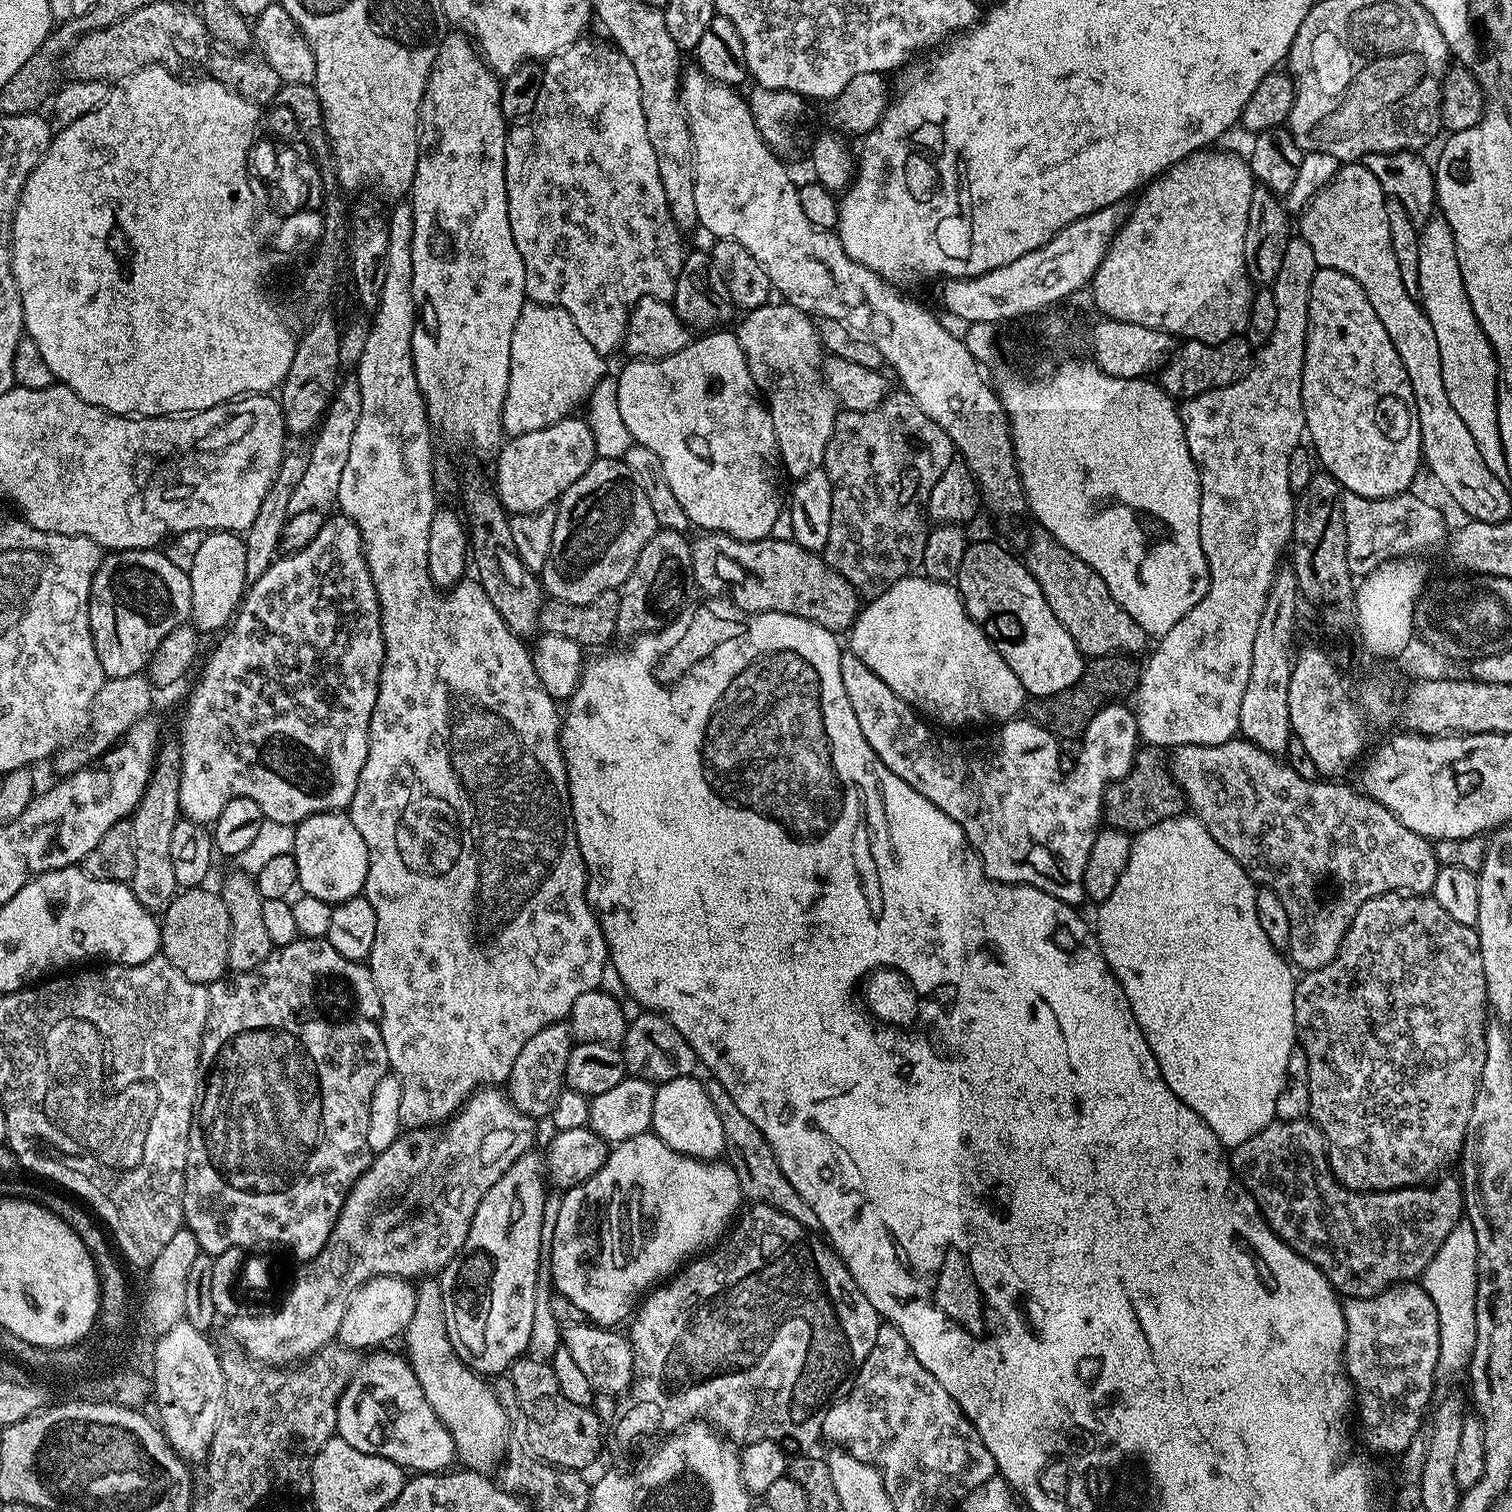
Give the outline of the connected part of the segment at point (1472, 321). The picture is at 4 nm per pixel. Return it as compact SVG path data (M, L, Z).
M1433 218L1420 228L1418 246L1418 297L1424 313L1438 334L1438 351L1442 353L1442 382L1446 382L1446 394L1458 410L1462 422L1468 424L1470 434L1482 442L1488 464L1498 479L1507 481L1506 458L1502 438L1498 434L1496 413L1496 354L1493 352L1474 310L1470 298L1466 298L1466 286L1462 282L1462 270L1458 270L1458 250L1454 246L1454 234L1442 218Z

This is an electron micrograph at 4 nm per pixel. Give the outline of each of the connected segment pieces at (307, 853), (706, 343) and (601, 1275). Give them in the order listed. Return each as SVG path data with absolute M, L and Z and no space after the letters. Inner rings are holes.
M347 811L316 812L295 825L295 829L291 856L296 859L296 883L303 895L335 906L363 893L368 873L368 851Z
M712 330L697 335L678 354L661 360L633 359L628 363L632 364L615 377L618 411L633 441L658 456L659 472L691 523L700 530L723 532L735 540L769 539L782 509L780 451L774 422L756 390L735 331Z
M651 1131L643 1132L641 1136L635 1136L615 1145L609 1151L602 1170L598 1170L598 1174L594 1174L594 1178L590 1178L585 1184L580 1184L576 1188L567 1189L563 1196L564 1201L561 1202L560 1209L556 1212L556 1225L553 1228L551 1225L550 1228L552 1280L556 1283L555 1291L559 1295L570 1298L574 1302L574 1306L578 1306L578 1310L582 1310L585 1317L597 1326L620 1326L616 1324L622 1323L624 1319L625 1323L635 1313L638 1301L649 1289L675 1276L686 1262L699 1257L705 1250L711 1249L729 1231L730 1225L737 1219L738 1213L741 1211L740 1200L742 1201L738 1174L732 1169L731 1164L695 1160L692 1156L678 1154L678 1150L670 1150L670 1146L666 1146L666 1142L662 1142L662 1138L658 1138Z

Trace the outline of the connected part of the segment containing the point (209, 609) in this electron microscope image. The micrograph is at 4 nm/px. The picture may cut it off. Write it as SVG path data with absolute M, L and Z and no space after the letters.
M234 532L207 533L187 574L192 595L191 623L201 634L219 633L232 622L250 582L246 578L246 546L243 539Z

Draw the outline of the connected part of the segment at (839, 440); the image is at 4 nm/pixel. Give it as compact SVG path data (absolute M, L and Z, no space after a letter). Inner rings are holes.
M889 391L887 398L874 410L866 410L865 412L844 410L837 415L834 422L834 430L830 434L830 442L826 446L826 454L824 455L824 463L822 465L825 474L830 478L830 486L832 487L830 538L826 542L822 555L828 566L833 568L838 574L842 574L842 578L850 581L861 597L880 596L886 590L890 590L890 586L894 586L894 582L898 582L904 576L913 575L921 567L923 550L926 547L927 536L930 531L930 521L927 514L930 490L934 490L934 486L938 483L938 478L942 478L942 473L946 471L946 466L950 466L953 458L952 440L946 434L946 430L942 430L942 426L938 426L938 422L934 422L934 418L926 418L926 414L922 411L922 406L918 406L918 402L914 402L914 398L910 398L910 394L906 391Z

